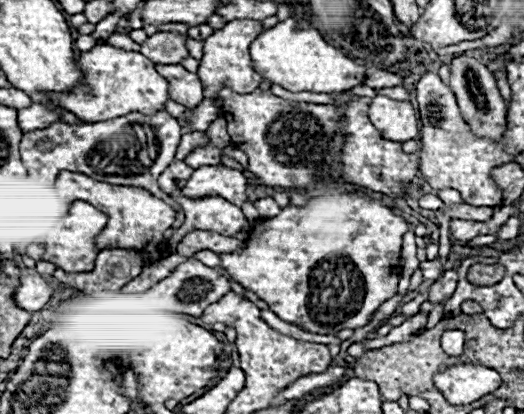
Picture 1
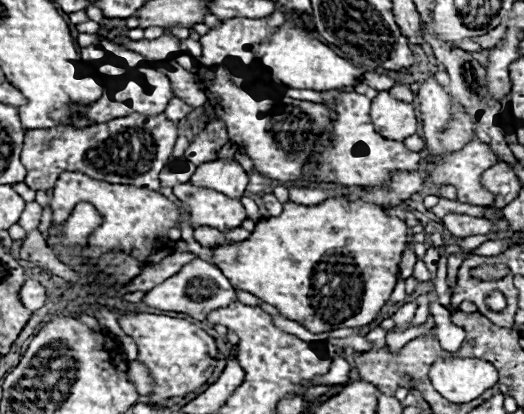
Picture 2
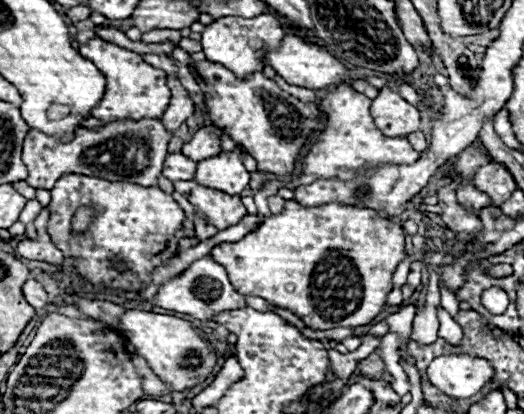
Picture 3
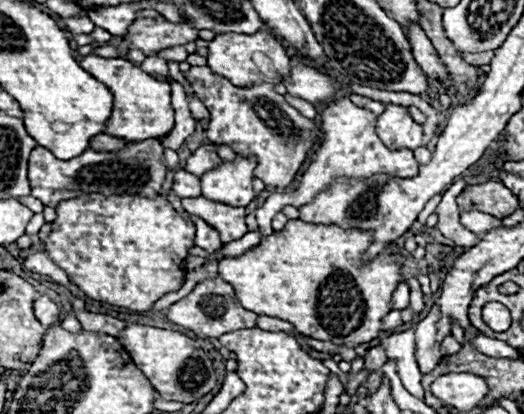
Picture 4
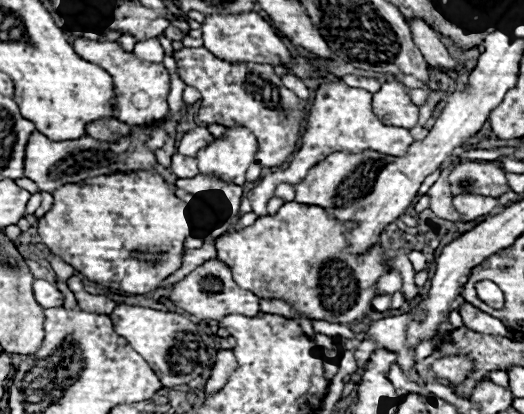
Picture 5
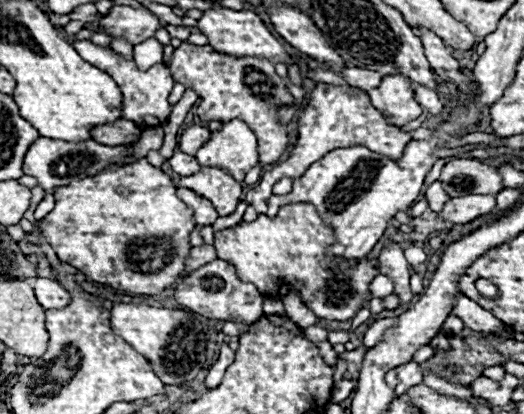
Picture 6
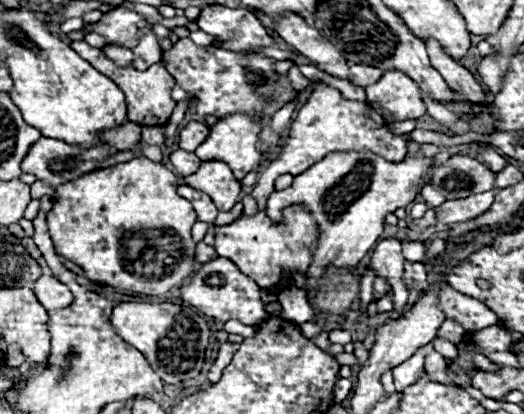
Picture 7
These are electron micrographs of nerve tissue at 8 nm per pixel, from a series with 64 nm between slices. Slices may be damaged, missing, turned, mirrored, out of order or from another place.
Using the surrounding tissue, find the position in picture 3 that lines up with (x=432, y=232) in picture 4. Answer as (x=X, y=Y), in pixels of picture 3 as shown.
(x=428, y=213)

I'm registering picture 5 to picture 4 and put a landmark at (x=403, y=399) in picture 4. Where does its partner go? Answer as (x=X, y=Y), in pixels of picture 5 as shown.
(x=400, y=381)

